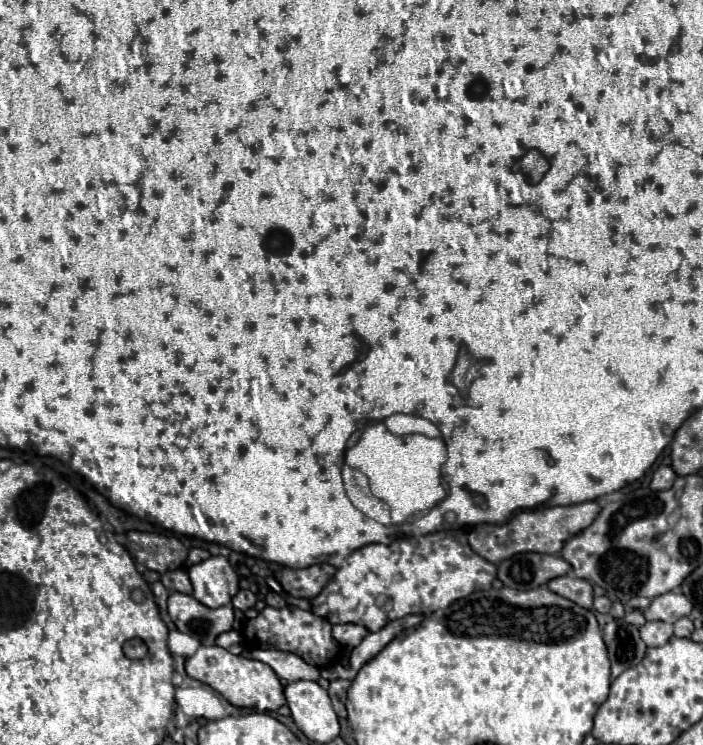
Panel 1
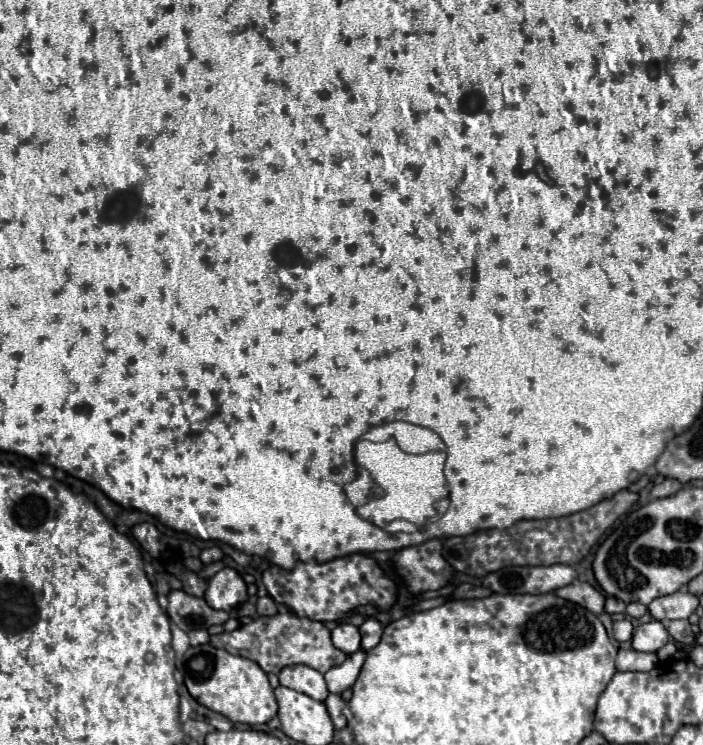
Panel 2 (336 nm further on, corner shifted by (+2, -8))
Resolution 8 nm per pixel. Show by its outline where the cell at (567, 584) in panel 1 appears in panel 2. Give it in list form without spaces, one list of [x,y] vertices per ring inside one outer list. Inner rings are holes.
[[[572,582],[564,588],[558,588],[556,594],[564,600],[570,600],[574,604],[580,604],[582,608],[588,608],[594,614],[602,614],[604,612],[604,596],[600,590],[596,590],[594,586],[586,584],[586,582]]]

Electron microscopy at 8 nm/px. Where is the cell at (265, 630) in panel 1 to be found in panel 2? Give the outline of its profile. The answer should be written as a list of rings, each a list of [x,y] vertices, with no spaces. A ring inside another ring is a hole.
[[[282,612],[276,616],[260,616],[252,624],[244,624],[234,632],[212,636],[210,644],[214,648],[222,648],[226,652],[232,652],[236,656],[256,662],[266,674],[270,672],[278,674],[284,666],[292,666],[292,664],[306,664],[324,674],[346,660],[346,654],[332,646],[330,630],[322,622],[300,618],[294,612]]]

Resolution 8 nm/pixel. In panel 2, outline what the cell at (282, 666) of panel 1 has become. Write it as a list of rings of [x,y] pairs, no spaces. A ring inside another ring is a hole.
[[[304,664],[282,668],[278,678],[280,678],[282,686],[292,688],[292,690],[302,692],[302,694],[308,694],[308,696],[312,696],[320,702],[330,694],[328,688],[326,688],[324,676],[318,670],[314,670],[310,666],[304,666]]]

